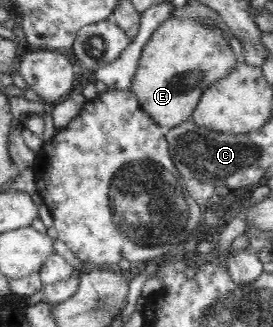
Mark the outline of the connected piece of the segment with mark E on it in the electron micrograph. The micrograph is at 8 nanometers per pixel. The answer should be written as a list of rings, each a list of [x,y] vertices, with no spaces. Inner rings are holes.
[[[170,16],[158,26],[155,34],[152,34],[150,41],[144,46],[138,70],[129,89],[138,99],[141,109],[165,130],[190,121],[204,89],[224,78],[230,69],[237,65],[237,53],[228,45],[222,31],[217,26],[210,26],[199,20]]]

